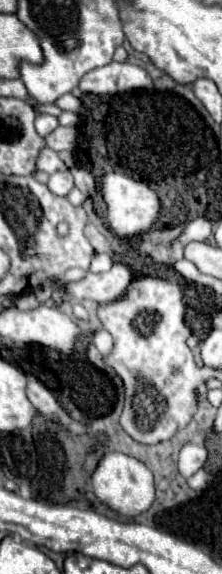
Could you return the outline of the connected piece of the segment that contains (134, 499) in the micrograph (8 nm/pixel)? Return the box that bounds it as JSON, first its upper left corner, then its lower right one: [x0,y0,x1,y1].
[93,451,155,517]

